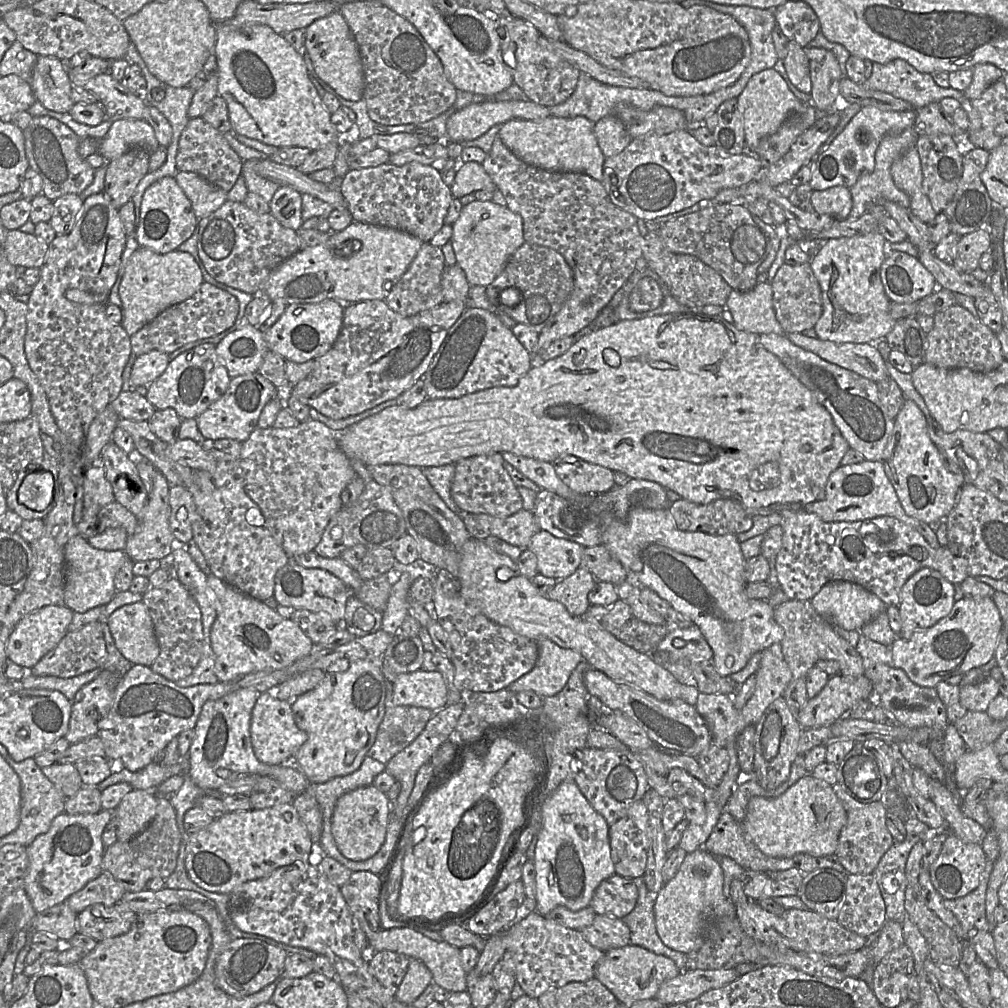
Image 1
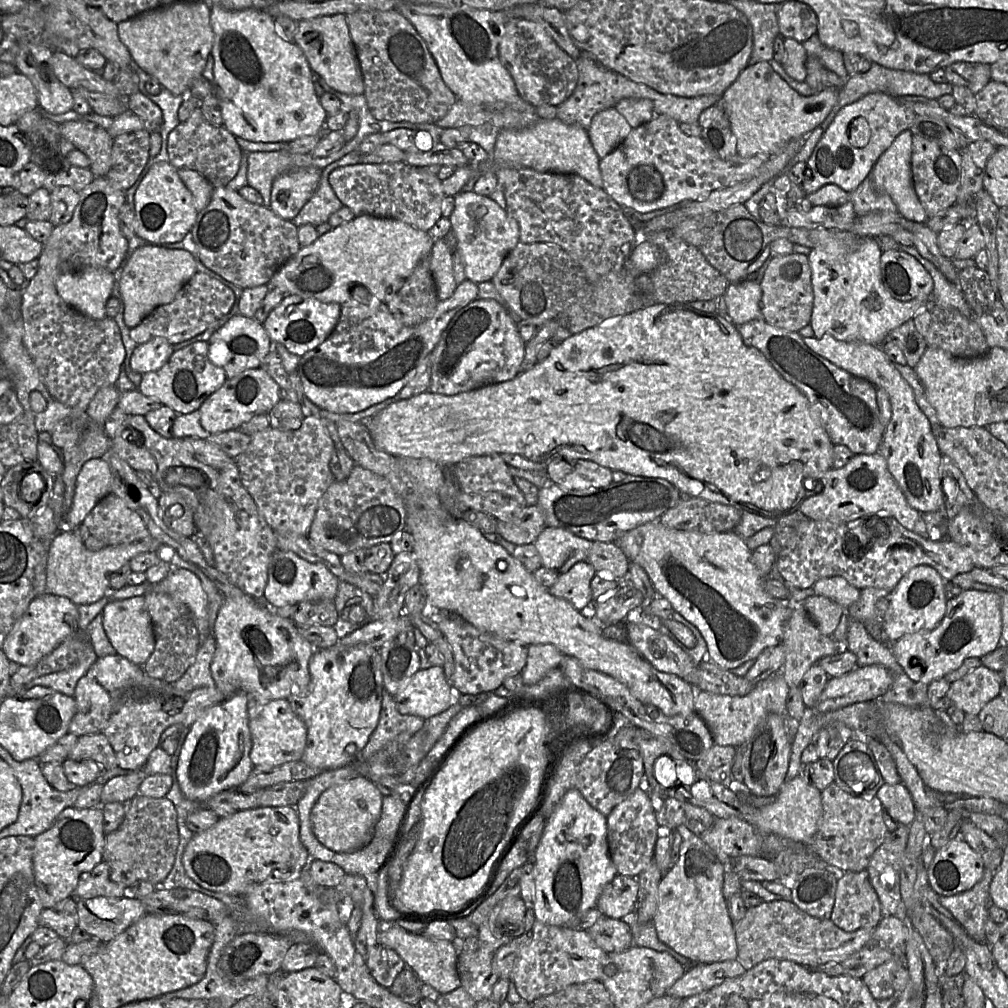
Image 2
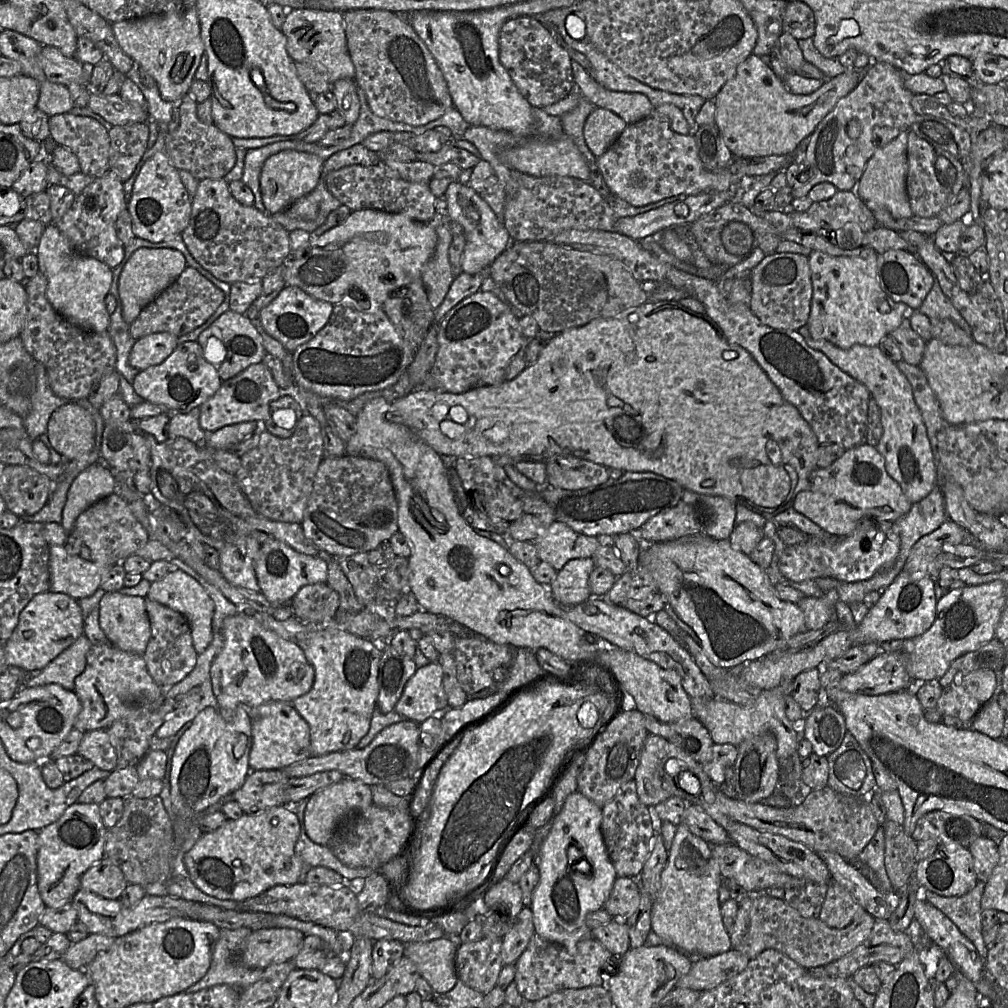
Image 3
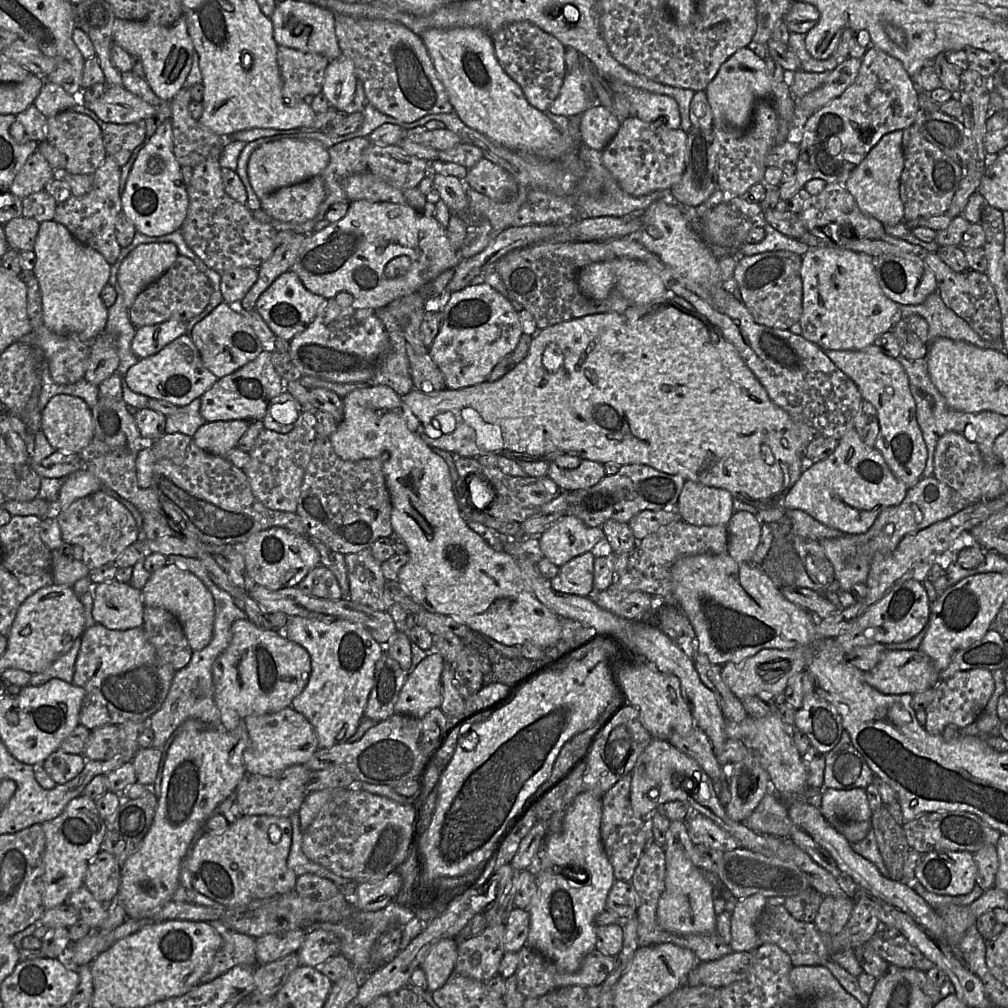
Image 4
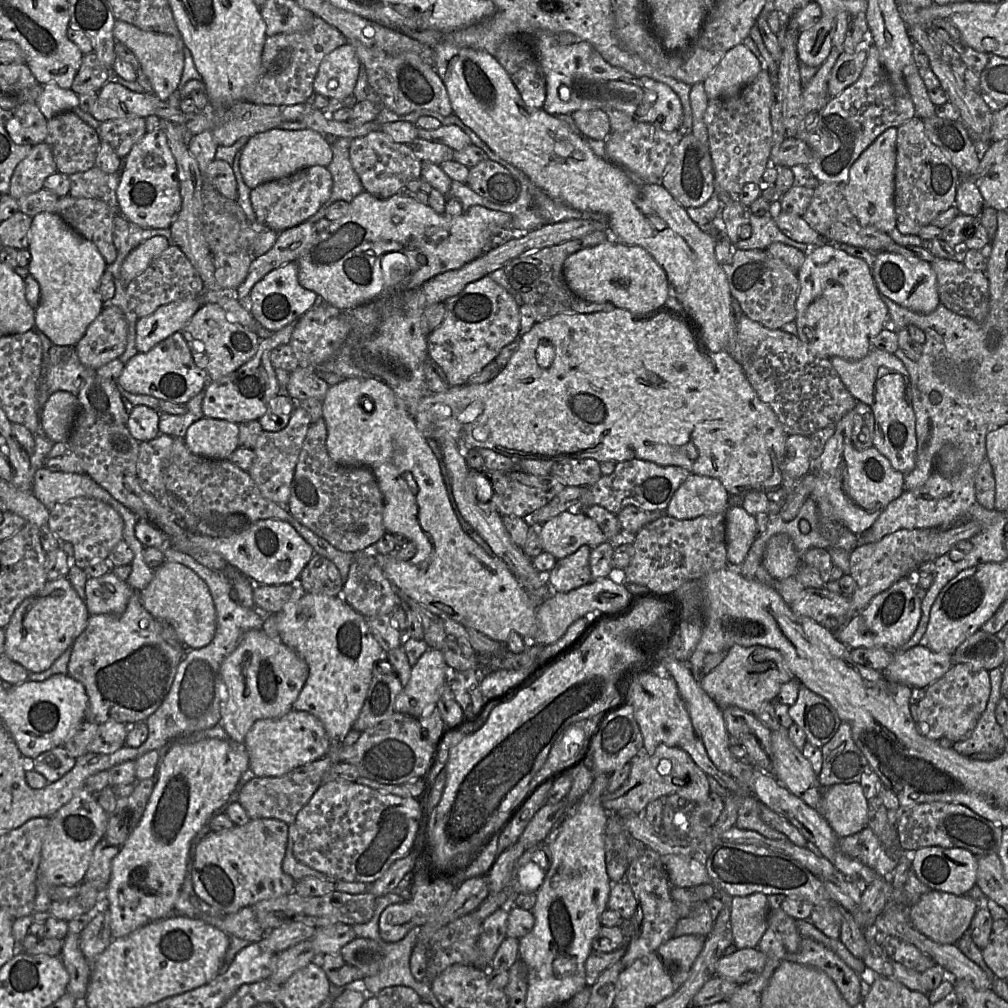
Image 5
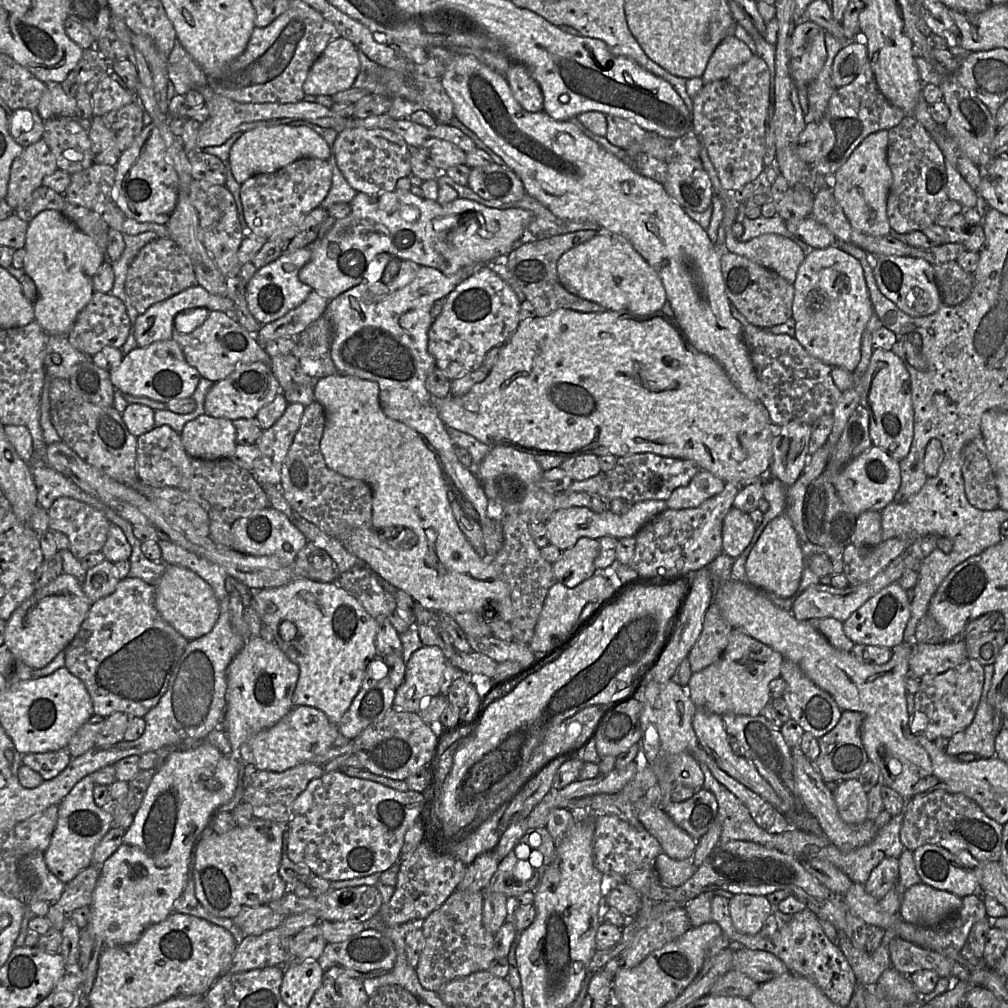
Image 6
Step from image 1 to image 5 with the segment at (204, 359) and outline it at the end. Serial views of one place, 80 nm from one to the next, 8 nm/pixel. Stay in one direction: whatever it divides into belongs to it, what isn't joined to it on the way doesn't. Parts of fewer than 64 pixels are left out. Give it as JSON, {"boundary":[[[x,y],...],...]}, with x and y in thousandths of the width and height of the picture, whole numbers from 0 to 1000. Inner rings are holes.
{"boundary":[[[175,329],[157,340],[150,347],[144,350],[137,349],[126,360],[123,361],[122,367],[116,376],[119,385],[132,391],[150,392],[158,397],[186,400],[190,394],[204,385],[208,375],[204,368],[197,365],[190,354],[186,338],[180,329]]]}

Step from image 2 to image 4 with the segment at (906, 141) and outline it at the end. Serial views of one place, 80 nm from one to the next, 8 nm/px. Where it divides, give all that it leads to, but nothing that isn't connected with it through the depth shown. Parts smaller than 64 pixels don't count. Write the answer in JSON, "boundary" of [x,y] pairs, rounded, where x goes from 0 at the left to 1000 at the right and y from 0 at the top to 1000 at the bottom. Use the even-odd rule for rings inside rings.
{"boundary":[[[896,129],[878,133],[848,166],[837,184],[847,195],[852,207],[857,212],[869,216],[876,223],[887,224],[897,217],[897,204],[892,189],[893,176],[897,167],[895,136]]]}

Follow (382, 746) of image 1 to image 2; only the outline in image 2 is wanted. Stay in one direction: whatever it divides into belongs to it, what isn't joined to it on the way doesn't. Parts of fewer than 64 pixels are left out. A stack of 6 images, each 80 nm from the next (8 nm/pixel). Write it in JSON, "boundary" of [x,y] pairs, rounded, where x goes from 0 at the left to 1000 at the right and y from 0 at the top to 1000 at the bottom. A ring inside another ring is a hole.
{"boundary":[[[381,685],[375,718],[363,740],[356,746],[355,756],[363,756],[364,753],[399,727],[411,729],[419,722],[421,715],[422,713],[416,710],[396,707],[390,690]]]}

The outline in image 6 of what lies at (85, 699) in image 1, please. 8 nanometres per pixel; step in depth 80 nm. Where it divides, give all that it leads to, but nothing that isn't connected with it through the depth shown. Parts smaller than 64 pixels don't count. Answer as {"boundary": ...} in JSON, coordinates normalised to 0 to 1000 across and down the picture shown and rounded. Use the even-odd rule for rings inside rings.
{"boundary":[[[125,572],[114,586],[89,600],[77,628],[64,644],[64,663],[84,680],[94,709],[106,712],[113,706],[142,712],[166,686],[172,666],[188,635],[166,618],[154,601],[153,580],[138,573]]]}

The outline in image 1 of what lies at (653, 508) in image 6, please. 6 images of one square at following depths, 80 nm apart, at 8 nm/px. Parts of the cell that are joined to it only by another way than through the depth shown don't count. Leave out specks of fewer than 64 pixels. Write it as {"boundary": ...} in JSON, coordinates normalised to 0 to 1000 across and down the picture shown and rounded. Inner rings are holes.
{"boundary":[[[534,527],[526,536],[523,544],[533,554],[534,567],[553,576],[568,569],[577,561],[579,542],[559,534],[554,534],[544,527]]]}

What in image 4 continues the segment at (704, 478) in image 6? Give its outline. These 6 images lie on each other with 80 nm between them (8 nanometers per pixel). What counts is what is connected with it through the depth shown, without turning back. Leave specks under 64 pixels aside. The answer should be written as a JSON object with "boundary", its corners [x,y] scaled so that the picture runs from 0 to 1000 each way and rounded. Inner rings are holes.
{"boundary":[[[680,476],[671,506],[676,516],[690,522],[721,522],[727,511],[727,492],[716,484]]]}

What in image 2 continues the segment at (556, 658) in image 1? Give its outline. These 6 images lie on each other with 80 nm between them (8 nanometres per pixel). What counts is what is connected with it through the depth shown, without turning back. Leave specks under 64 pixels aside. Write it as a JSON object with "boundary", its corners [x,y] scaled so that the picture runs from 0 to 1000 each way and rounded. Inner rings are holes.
{"boundary":[[[548,639],[524,641],[522,660],[517,666],[520,680],[530,680],[550,663],[554,663],[560,650]]]}

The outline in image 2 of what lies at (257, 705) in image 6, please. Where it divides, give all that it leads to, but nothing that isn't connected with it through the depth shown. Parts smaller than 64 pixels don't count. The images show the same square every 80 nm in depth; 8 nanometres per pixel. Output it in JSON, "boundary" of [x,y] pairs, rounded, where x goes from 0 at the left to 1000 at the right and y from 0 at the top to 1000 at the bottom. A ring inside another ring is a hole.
{"boundary":[[[222,592],[212,620],[214,646],[209,658],[213,681],[223,690],[242,688],[263,698],[304,688],[309,676],[307,656],[313,647],[289,613],[268,608],[251,592]]]}

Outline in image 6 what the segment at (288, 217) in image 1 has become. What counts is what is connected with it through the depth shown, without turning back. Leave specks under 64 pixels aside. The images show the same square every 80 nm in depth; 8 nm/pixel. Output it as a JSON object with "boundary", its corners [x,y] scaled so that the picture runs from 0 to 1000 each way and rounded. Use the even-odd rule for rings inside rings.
{"boundary":[[[277,123],[255,126],[240,131],[228,149],[230,173],[238,183],[255,173],[270,172],[298,157],[310,156],[326,159],[328,145],[313,129],[304,124]]]}

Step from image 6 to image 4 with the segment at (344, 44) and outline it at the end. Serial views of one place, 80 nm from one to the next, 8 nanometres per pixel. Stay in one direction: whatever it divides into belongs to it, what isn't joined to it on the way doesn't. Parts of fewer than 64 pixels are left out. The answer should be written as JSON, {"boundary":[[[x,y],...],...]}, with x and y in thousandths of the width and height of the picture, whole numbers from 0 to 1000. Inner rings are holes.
{"boundary":[[[338,54],[327,61],[322,69],[319,92],[334,110],[347,113],[355,77],[349,60]]]}

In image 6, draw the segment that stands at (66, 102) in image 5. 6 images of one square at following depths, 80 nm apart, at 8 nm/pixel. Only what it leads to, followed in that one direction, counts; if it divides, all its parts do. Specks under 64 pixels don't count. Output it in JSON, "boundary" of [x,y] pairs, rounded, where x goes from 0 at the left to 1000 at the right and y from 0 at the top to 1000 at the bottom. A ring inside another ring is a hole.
{"boundary":[[[47,82],[37,106],[39,115],[44,119],[54,116],[73,116],[76,98],[65,93],[59,82]]]}

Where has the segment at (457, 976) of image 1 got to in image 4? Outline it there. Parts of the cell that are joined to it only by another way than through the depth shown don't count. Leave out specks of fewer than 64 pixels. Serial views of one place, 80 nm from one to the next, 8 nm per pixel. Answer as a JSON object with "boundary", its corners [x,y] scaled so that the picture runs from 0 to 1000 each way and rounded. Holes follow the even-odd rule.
{"boundary":[[[439,931],[427,940],[418,957],[423,966],[426,983],[438,980],[445,971],[453,952],[453,939],[451,931]]]}

